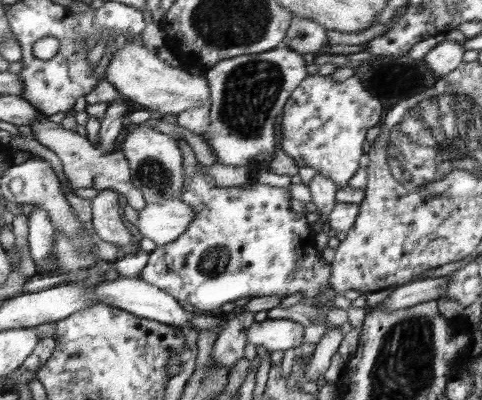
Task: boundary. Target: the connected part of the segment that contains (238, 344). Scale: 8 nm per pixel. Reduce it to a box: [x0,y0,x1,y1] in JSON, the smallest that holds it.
[211,310,255,372]

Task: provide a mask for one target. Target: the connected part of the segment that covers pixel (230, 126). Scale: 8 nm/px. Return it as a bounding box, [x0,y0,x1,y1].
[201,45,308,170]

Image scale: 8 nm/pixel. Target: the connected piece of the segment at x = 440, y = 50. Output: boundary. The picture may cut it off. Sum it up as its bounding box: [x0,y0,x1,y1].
[426,39,464,77]

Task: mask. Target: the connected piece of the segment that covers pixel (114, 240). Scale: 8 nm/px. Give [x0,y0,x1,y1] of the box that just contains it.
[91,189,132,247]

